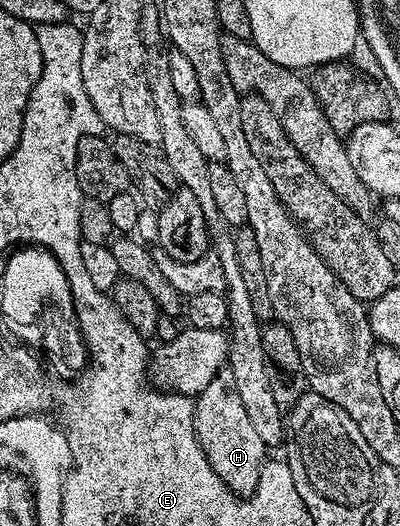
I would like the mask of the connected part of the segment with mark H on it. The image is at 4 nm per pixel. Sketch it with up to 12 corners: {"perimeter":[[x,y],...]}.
{"perimeter":[[229,369],[194,404],[195,436],[233,494],[254,495],[269,448]]}

